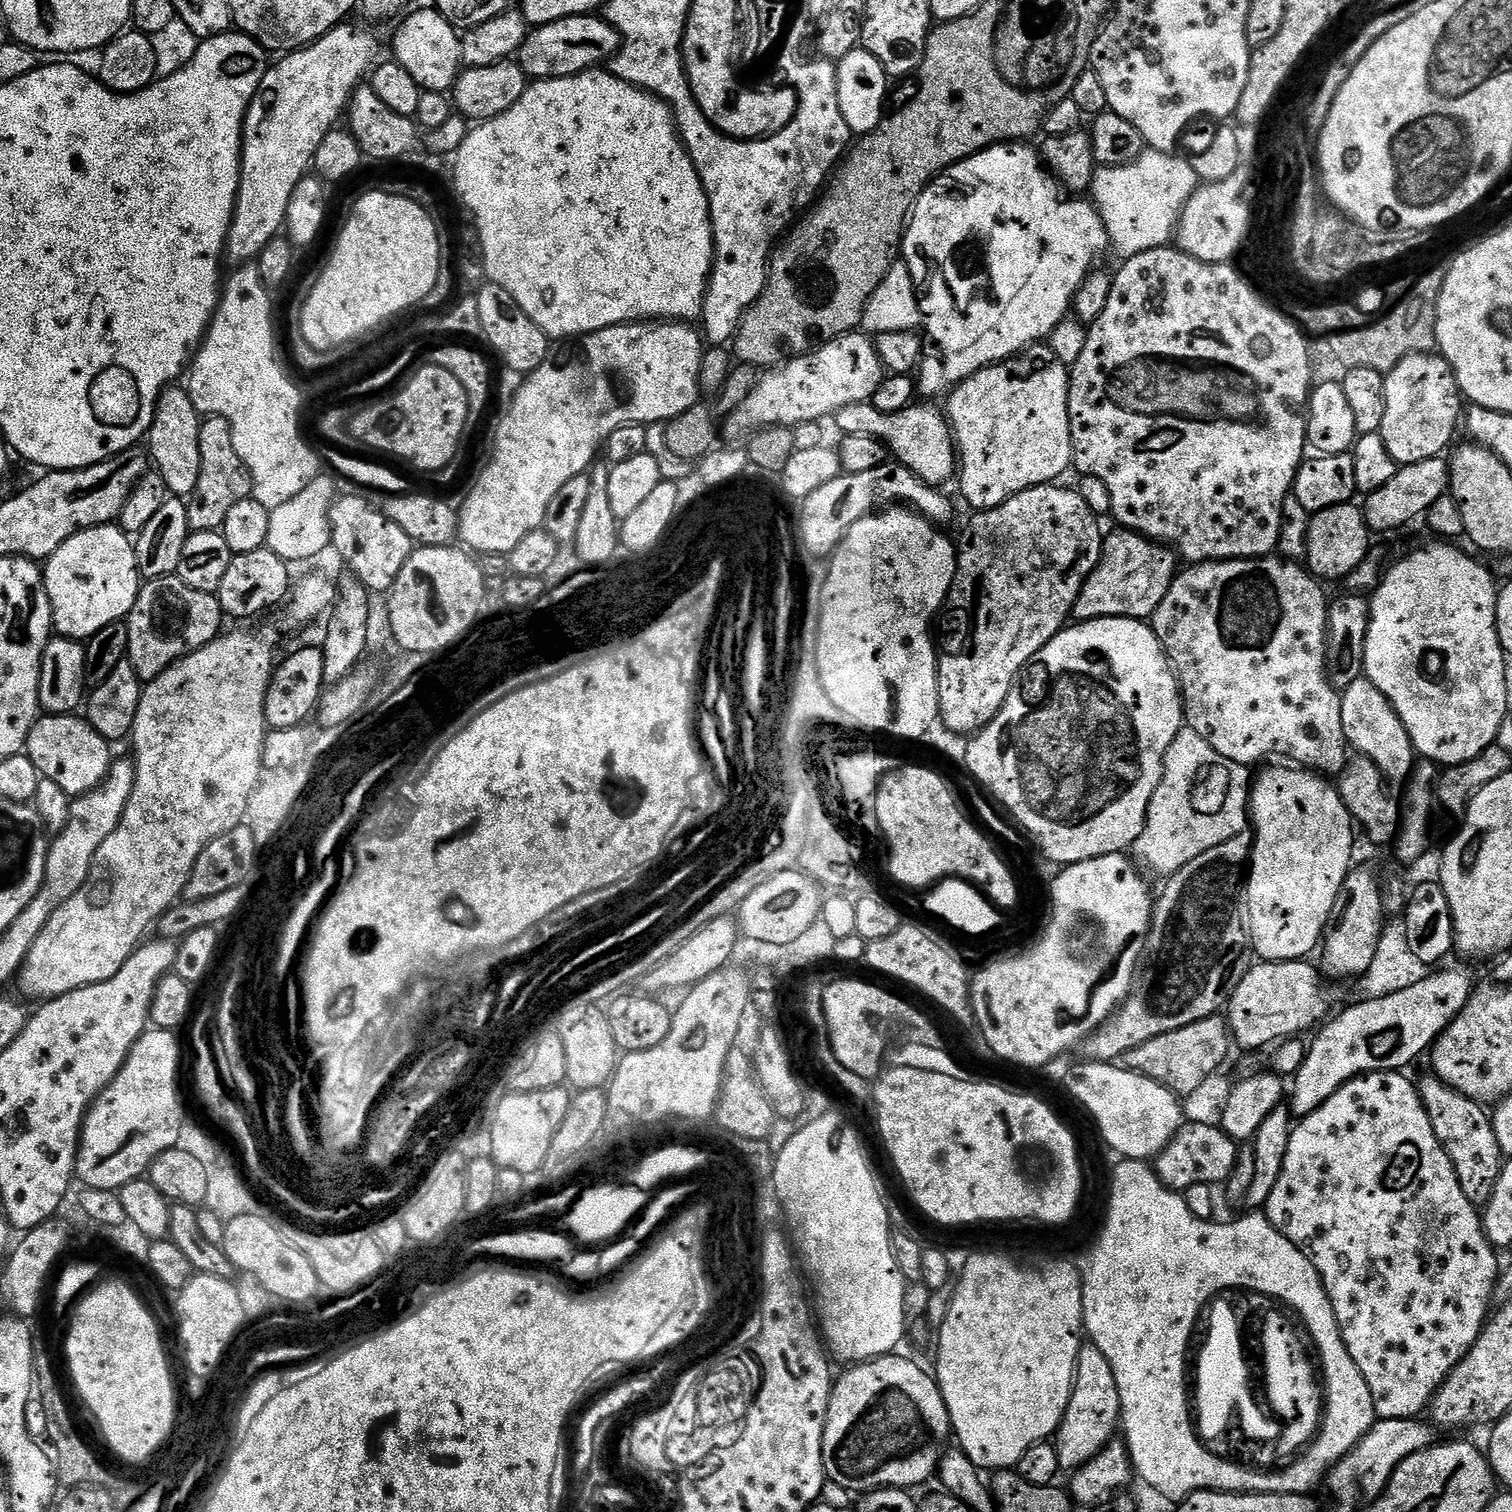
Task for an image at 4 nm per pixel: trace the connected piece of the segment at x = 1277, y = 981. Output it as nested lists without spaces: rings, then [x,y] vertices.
[[[1307,959],[1303,960],[1274,960],[1271,962],[1256,962],[1253,963],[1252,967],[1249,968],[1248,972],[1242,978],[1242,982],[1238,984],[1236,989],[1234,990],[1234,994],[1230,999],[1228,999],[1228,1003],[1226,1005],[1226,1019],[1228,1022],[1229,1029],[1232,1034],[1233,1041],[1237,1045],[1240,1044],[1244,1048],[1264,1048],[1269,1044],[1269,1046],[1275,1045],[1277,1042],[1283,1042],[1289,1038],[1300,1038],[1305,1034],[1303,1032],[1311,1033],[1313,1029],[1317,1026],[1323,1025],[1325,1021],[1329,1019],[1330,1011],[1328,1012],[1328,988],[1329,985],[1327,983],[1320,984],[1320,980],[1322,981],[1321,973],[1318,971],[1317,965],[1316,968],[1309,962]]]

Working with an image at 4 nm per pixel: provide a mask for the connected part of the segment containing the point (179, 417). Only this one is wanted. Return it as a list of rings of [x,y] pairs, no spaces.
[[[171,384],[164,389],[155,404],[155,414],[146,437],[148,456],[154,470],[166,485],[168,493],[174,498],[187,498],[197,488],[201,473],[200,425],[202,418],[193,406],[187,389]]]

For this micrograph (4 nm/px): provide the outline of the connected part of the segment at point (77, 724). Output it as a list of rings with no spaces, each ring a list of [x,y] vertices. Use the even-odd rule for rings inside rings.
[[[44,714],[32,725],[26,754],[30,762],[38,770],[38,774],[56,785],[62,786],[66,794],[73,798],[85,796],[90,790],[94,790],[106,778],[114,759],[109,741],[98,734],[89,726],[87,719],[79,715],[69,714],[67,716],[54,716]]]

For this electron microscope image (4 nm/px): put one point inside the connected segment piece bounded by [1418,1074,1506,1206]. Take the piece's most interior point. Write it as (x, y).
(1463, 1129)

